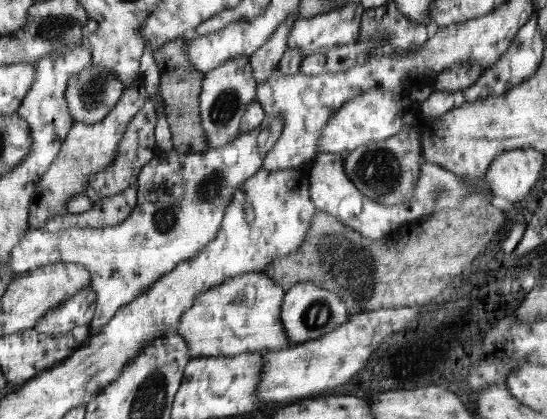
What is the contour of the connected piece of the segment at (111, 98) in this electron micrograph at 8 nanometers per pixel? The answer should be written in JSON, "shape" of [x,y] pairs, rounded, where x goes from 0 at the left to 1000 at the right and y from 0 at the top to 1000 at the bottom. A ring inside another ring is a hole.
{"shape":[[[165,153],[126,186],[119,236],[122,236],[124,270],[133,294],[172,298],[194,286],[194,279],[207,265],[210,251],[216,251],[216,241],[225,227],[229,227],[225,191],[218,191],[192,158]]]}

